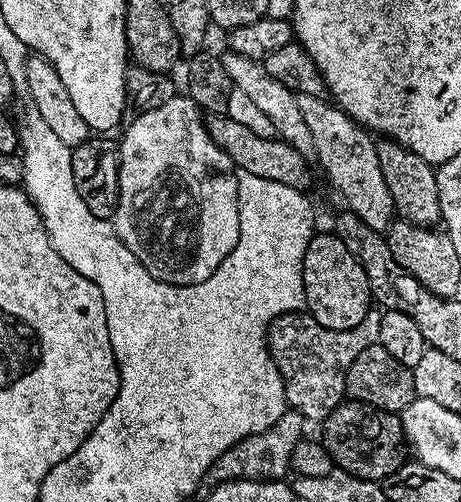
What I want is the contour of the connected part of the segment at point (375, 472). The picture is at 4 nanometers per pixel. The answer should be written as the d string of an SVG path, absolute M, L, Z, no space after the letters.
M342 401L322 420L322 427L322 442L333 464L354 477L382 481L406 461L406 440L399 414L379 411L368 403Z

